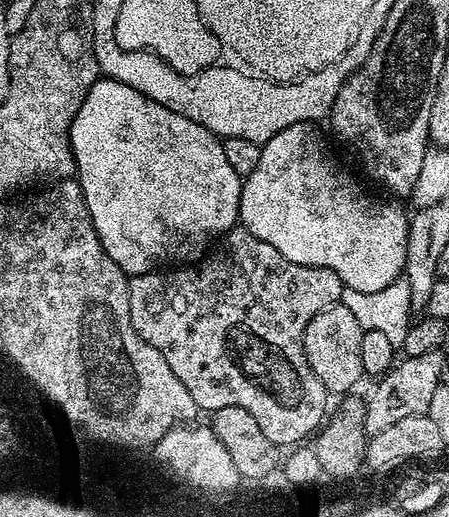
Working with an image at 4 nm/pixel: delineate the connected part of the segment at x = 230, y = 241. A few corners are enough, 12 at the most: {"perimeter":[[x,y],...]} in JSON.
{"perimeter":[[248,230],[134,275],[129,316],[200,411],[280,448],[329,395],[305,356],[337,272]]}

